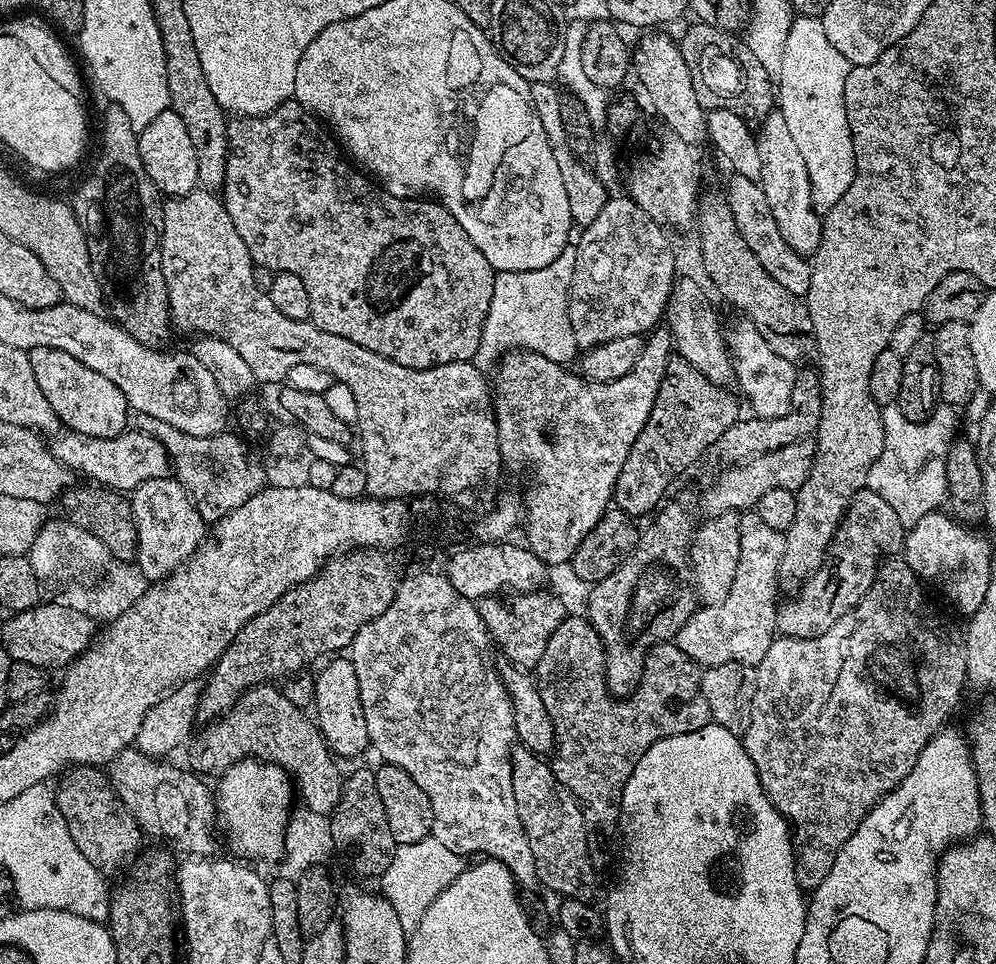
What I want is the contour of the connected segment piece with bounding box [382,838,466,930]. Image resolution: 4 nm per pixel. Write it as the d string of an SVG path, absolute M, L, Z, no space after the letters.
M429 838L401 844L397 847L390 866L384 871L382 894L390 902L390 906L394 906L398 922L404 929L415 930L426 914L430 902L434 902L434 898L438 898L438 894L442 894L442 890L446 890L446 886L450 886L450 882L454 882L454 878L458 878L458 874L465 867L465 861L459 852L449 850L437 840Z

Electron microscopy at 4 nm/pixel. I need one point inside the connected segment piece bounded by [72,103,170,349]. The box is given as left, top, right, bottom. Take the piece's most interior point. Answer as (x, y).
(121, 211)

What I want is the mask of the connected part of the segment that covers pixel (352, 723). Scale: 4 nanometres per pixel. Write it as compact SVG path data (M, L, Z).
M332 658L328 665L316 676L316 727L324 736L324 741L337 757L360 756L369 751L366 718L360 701L358 678L354 674L351 659Z

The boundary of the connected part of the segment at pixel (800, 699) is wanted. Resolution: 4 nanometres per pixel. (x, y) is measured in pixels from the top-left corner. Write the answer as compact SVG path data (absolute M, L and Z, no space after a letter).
M888 558L876 569L876 581L870 590L830 630L818 634L814 638L794 638L777 635L773 639L770 650L762 657L762 662L755 665L756 689L754 702L750 706L750 726L742 737L746 754L754 762L758 770L758 778L764 787L764 793L770 802L788 821L792 831L792 857L794 858L794 874L801 890L815 890L830 874L830 866L834 866L834 858L838 850L854 834L860 820L890 790L894 790L910 774L914 762L918 762L918 754L936 736L941 728L949 723L948 715L960 700L960 691L966 688L968 678L968 659L964 653L964 638L955 632L934 609L928 605L928 596L924 593L925 585L915 570L903 558Z

